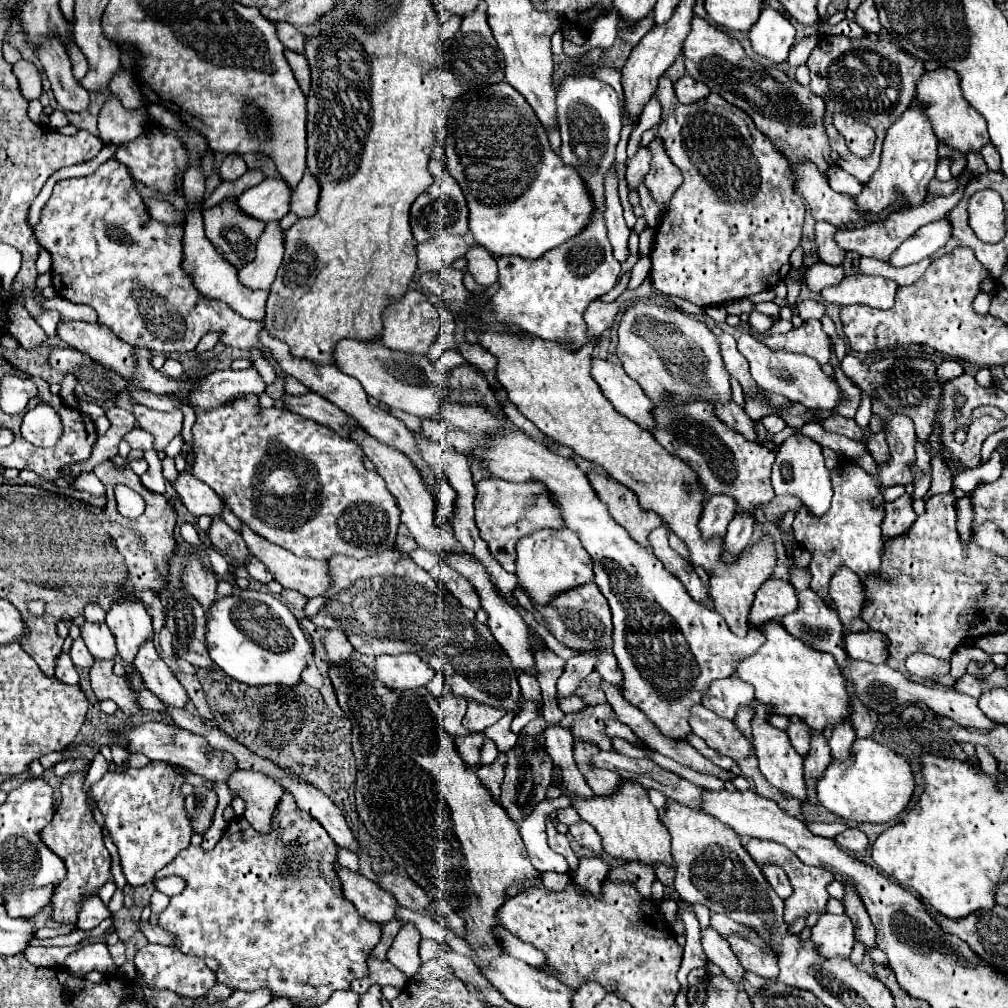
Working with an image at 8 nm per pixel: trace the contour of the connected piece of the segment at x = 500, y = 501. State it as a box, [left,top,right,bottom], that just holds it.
[476,477,564,573]

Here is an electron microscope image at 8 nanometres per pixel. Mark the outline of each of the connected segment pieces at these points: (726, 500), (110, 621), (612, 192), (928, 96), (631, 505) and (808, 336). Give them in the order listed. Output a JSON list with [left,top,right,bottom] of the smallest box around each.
[[698,497,736,541],[106,599,152,665],[606,171,630,263],[914,67,990,153],[588,471,662,553],[766,319,832,365]]

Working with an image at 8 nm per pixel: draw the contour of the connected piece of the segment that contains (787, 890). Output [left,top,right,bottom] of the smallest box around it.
[762,865,792,899]

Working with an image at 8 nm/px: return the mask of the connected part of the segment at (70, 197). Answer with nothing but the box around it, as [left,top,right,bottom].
[34,159,308,395]

